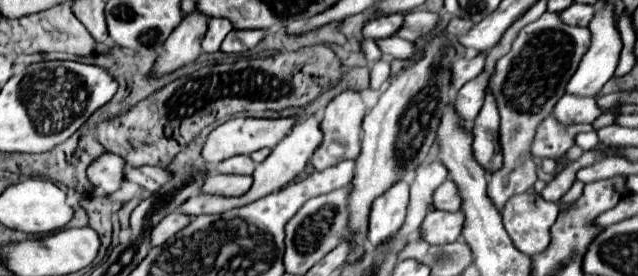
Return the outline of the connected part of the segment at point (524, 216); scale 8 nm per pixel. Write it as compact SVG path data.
M539 194L513 196L501 216L509 238L523 254L535 256L551 242L551 226L559 214L559 204L543 200Z

